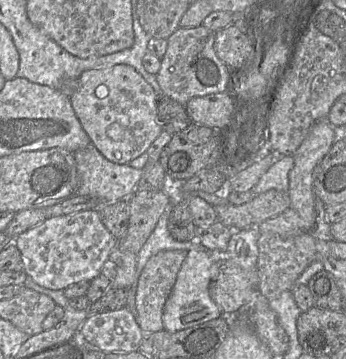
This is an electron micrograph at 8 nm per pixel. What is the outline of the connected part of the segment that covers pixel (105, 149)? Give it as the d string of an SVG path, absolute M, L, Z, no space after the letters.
M118 64L83 71L77 78L77 88L69 96L72 107L91 144L109 161L128 164L147 151L163 131L157 123L157 107L153 87L129 65Z

